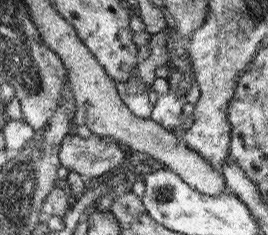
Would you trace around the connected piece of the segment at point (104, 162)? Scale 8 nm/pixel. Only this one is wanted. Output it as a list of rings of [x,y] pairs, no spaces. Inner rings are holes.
[[[91,134],[86,139],[80,138],[79,135],[66,135],[59,143],[57,155],[61,166],[89,179],[91,177],[102,178],[107,172],[121,167],[125,164],[125,159],[129,157],[129,150],[127,148],[121,149],[117,144],[107,142],[105,137],[99,137],[95,134]]]

